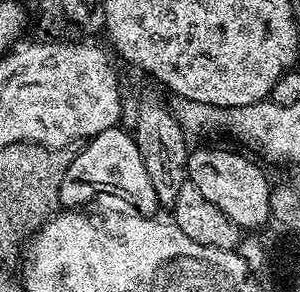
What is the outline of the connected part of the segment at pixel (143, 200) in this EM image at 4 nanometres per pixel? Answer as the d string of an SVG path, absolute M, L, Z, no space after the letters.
M118 126L101 130L101 134L90 137L76 151L73 162L65 174L65 185L73 186L73 184L88 184L91 188L108 188L106 190L108 193L126 200L140 216L154 217L158 213L155 211L160 211L161 208L157 193L149 182L148 171L145 170L145 164L141 160L141 152L138 150L134 135Z

